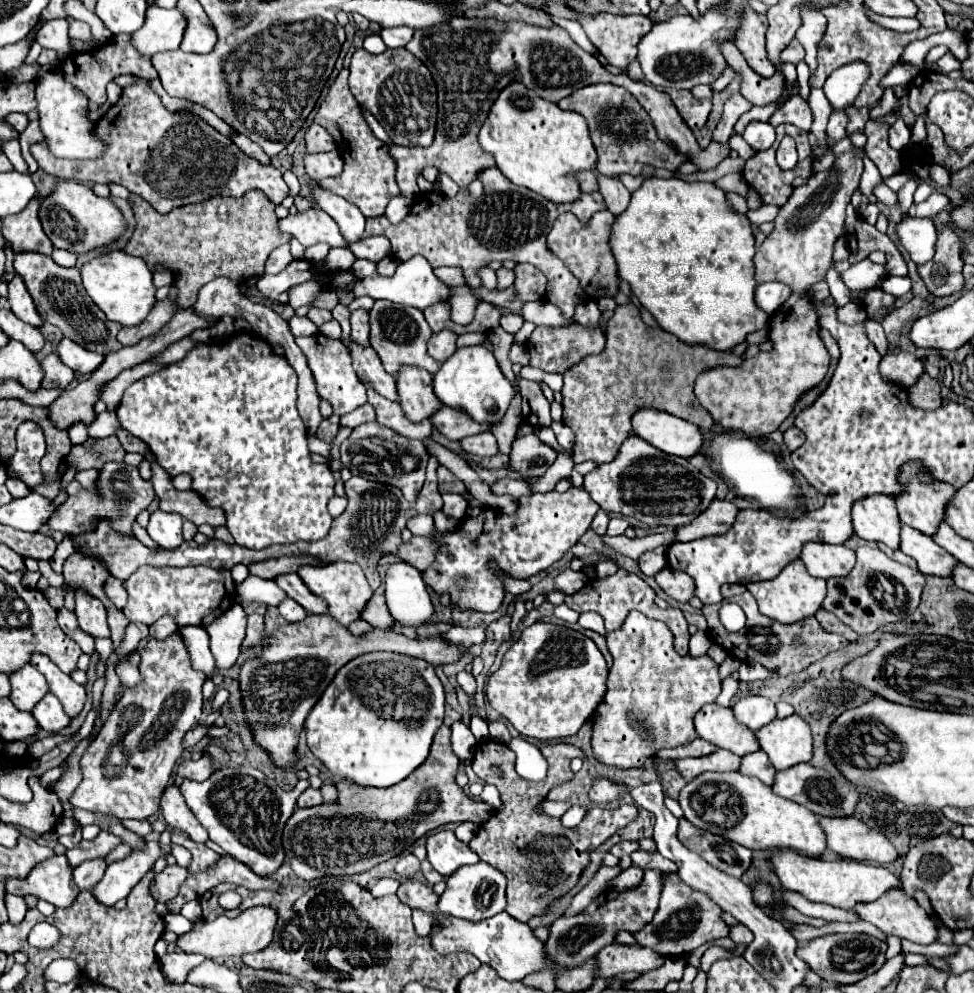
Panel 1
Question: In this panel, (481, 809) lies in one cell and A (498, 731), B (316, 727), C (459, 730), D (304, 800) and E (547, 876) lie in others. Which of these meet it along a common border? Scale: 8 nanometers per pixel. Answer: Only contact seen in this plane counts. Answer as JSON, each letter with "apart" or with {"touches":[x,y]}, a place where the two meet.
{"A":"apart","B":{"touches":[399,781]},"C":{"touches":[452,746]},"D":{"touches":[310,806]},"E":{"touches":[488,819]}}

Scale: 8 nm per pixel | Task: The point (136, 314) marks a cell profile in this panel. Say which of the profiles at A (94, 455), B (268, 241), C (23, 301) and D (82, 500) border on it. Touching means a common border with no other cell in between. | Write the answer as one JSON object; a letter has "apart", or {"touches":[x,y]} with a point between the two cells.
{"A":"apart","B":{"touches":[138,257]},"C":"apart","D":"apart"}

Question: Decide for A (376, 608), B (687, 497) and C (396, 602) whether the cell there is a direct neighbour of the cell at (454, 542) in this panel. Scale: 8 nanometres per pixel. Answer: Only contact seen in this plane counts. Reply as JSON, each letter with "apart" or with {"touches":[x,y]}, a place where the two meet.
{"A":"apart","B":{"touches":[591,497]},"C":{"touches":[425,582]}}

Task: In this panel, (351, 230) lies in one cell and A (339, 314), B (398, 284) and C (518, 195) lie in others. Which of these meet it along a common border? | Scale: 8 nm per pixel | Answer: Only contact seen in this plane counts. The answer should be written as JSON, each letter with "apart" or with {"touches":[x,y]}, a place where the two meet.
{"A":"apart","B":"apart","C":{"touches":[365,227]}}

